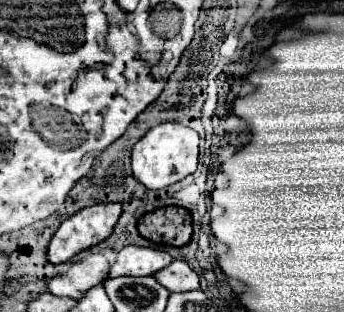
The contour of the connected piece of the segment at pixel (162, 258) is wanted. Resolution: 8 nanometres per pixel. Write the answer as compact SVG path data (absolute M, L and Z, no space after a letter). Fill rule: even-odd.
M124 246L116 254L116 262L110 266L110 278L116 276L152 276L172 262L172 256L164 250Z

